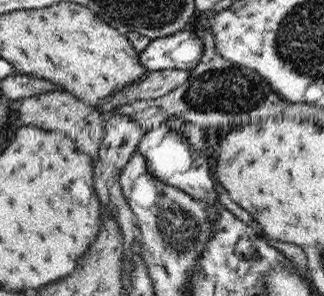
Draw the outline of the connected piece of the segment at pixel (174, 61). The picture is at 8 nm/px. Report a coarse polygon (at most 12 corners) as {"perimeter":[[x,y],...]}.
{"perimeter":[[183,30],[150,40],[137,57],[149,72],[193,70],[202,38]]}

